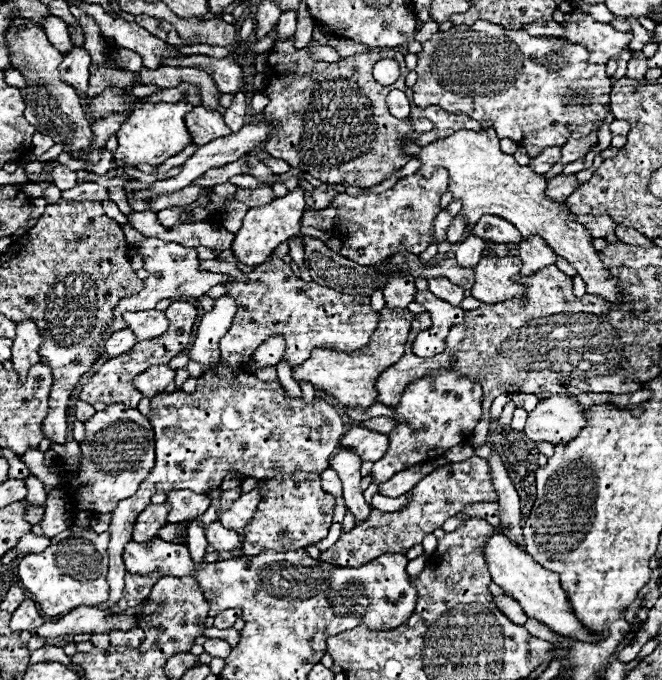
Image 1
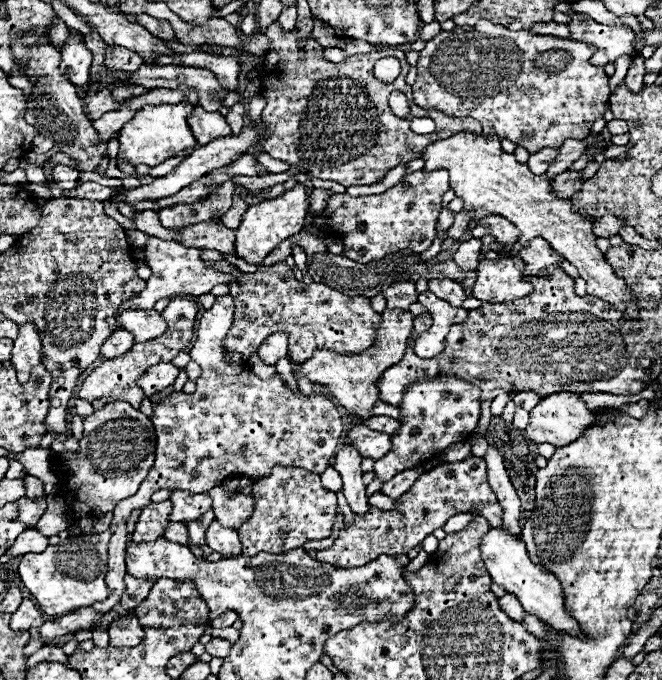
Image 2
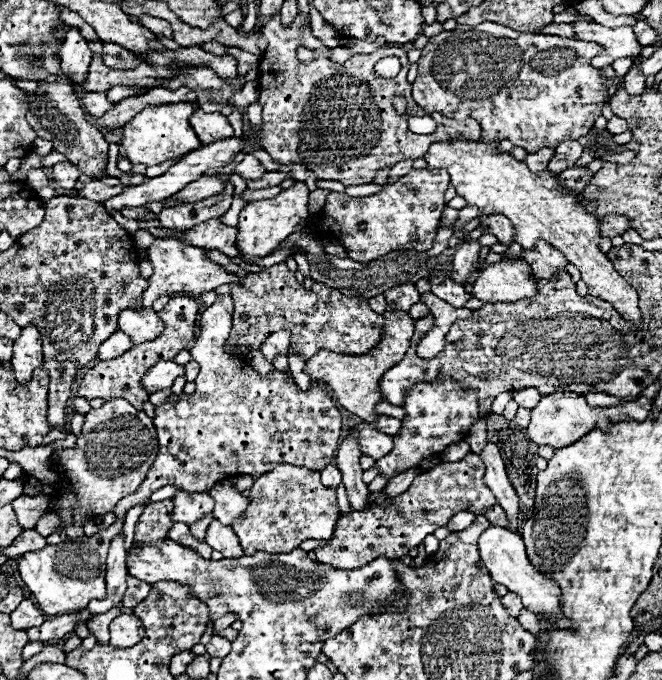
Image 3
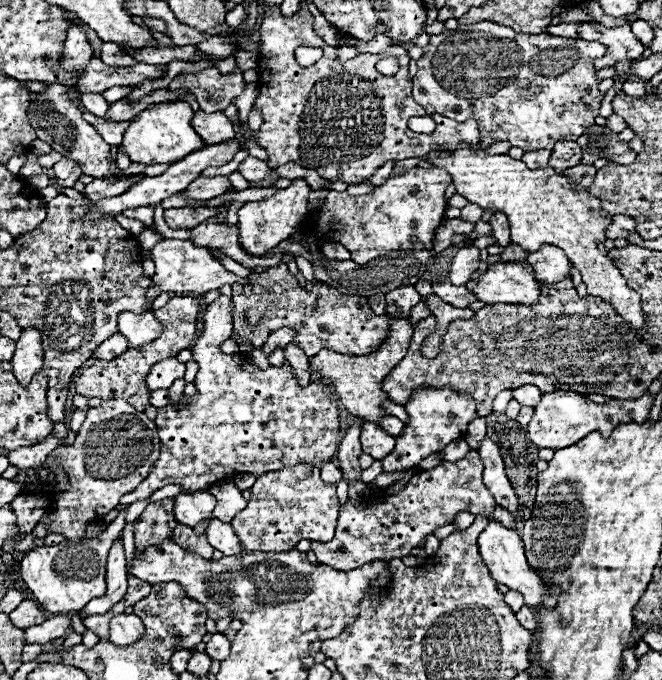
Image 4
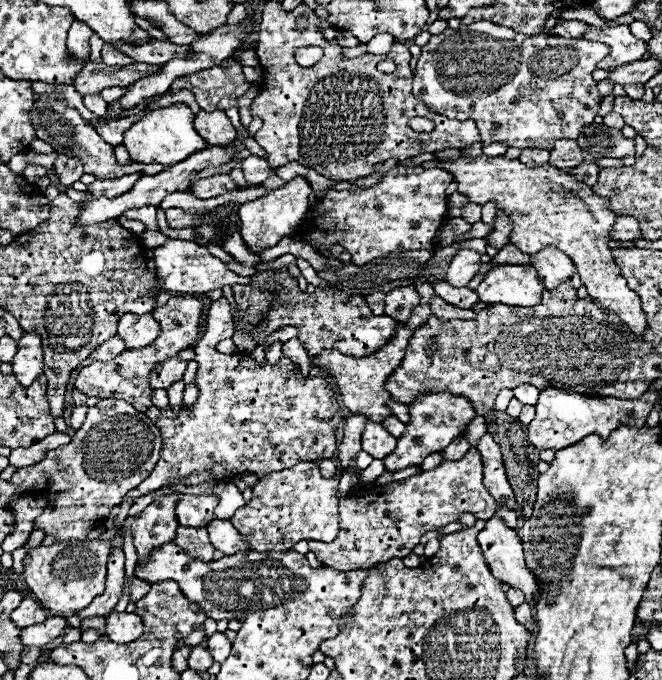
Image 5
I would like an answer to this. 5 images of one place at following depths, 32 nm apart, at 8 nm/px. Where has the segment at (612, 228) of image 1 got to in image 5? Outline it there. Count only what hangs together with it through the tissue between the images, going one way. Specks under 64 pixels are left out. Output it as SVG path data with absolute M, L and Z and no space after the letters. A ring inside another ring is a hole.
M618 216L614 230L612 230L612 238L614 240L622 240L622 242L634 242L634 240L642 240L642 232L640 226L636 222L636 218L632 216Z

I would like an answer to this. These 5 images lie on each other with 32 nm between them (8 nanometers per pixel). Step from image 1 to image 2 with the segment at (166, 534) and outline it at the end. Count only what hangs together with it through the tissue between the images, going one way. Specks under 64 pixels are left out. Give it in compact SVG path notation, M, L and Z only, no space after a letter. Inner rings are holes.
M172 524L172 530L170 532L174 534L174 542L180 542L180 544L190 546L190 536L188 536L186 524Z

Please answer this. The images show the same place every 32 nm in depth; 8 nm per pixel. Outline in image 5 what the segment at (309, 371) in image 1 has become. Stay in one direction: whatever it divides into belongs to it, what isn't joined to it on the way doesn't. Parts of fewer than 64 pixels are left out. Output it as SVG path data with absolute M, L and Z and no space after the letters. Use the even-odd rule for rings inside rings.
M400 324L400 330L396 330L396 336L392 336L388 346L380 348L380 352L376 352L372 356L356 358L356 356L346 356L336 350L328 350L328 352L322 352L320 356L316 356L314 366L318 366L324 374L330 374L334 378L334 382L340 388L342 402L346 404L346 408L350 412L364 412L364 414L368 414L370 420L382 422L384 418L392 416L392 410L386 406L392 400L392 396L388 390L384 390L384 384L390 378L390 374L400 366L410 336L412 334L410 334L410 330L406 330L406 324Z

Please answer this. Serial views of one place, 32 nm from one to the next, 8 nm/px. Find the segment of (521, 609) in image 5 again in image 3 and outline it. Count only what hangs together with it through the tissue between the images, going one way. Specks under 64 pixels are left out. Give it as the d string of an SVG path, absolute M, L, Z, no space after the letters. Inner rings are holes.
M523 608L518 617L518 621L523 626L524 629L528 630L534 635L538 635L542 630L543 626L539 619L536 618L537 615Z

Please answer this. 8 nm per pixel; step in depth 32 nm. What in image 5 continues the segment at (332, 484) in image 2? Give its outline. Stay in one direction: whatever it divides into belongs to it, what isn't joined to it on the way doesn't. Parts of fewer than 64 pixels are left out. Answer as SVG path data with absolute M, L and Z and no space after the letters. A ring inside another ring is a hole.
M320 459L319 467L324 478L334 478L335 476L341 476L341 472L338 471L332 459Z

